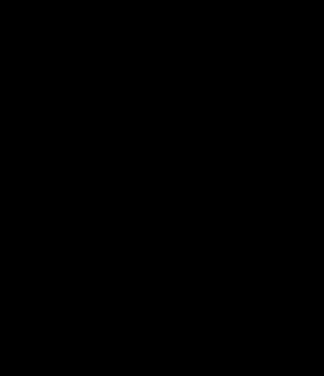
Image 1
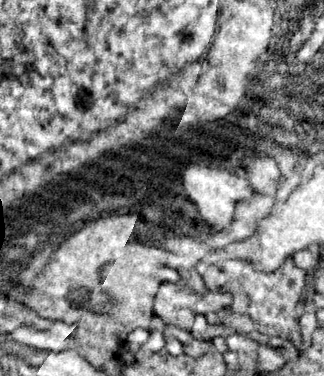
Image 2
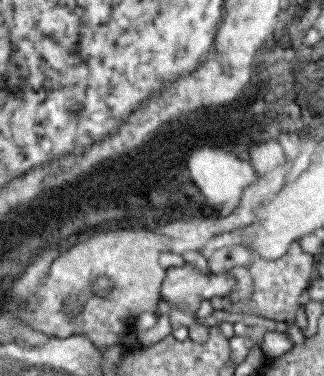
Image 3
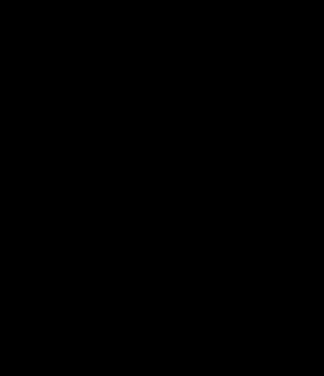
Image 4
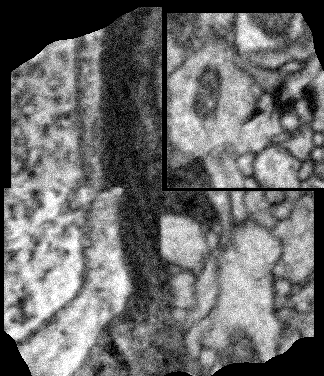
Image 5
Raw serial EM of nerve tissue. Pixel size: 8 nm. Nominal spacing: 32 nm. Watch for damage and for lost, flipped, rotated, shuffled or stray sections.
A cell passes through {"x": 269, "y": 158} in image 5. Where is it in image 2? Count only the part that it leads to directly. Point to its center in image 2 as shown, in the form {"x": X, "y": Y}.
{"x": 176, "y": 304}

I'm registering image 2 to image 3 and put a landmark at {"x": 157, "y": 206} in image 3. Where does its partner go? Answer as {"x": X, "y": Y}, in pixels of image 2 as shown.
{"x": 150, "y": 220}

